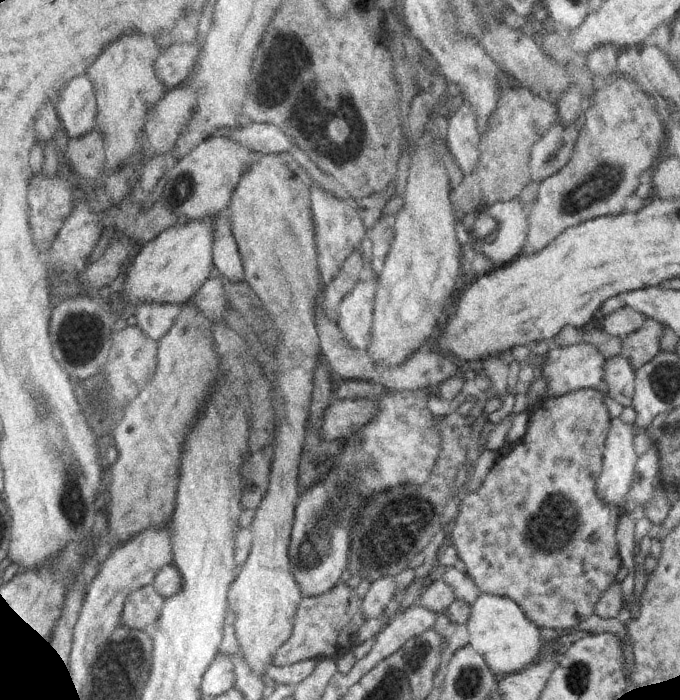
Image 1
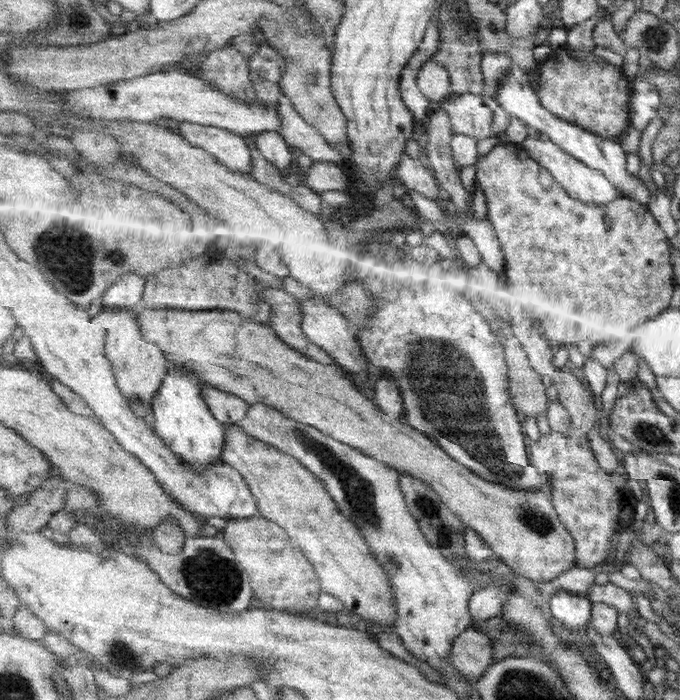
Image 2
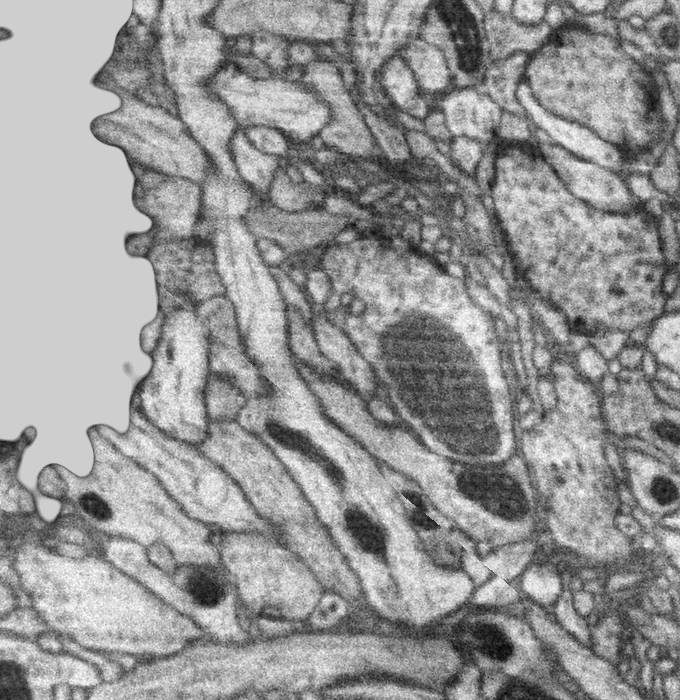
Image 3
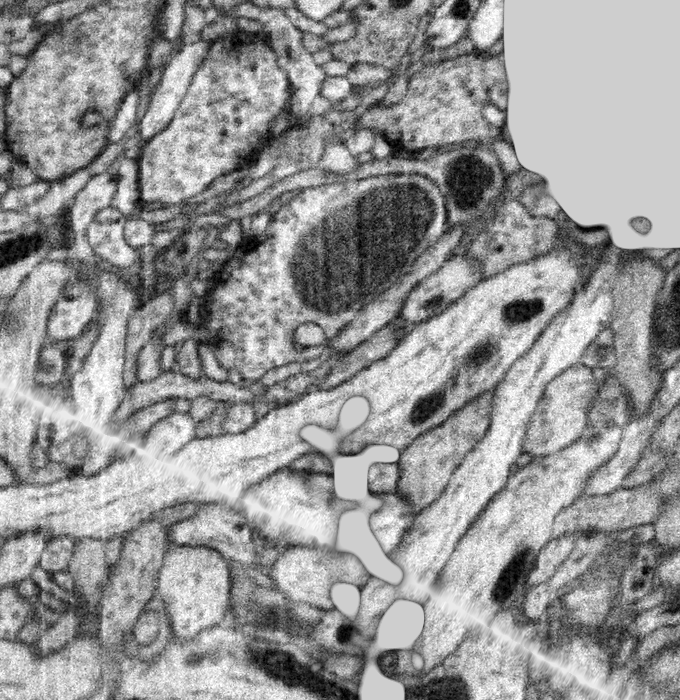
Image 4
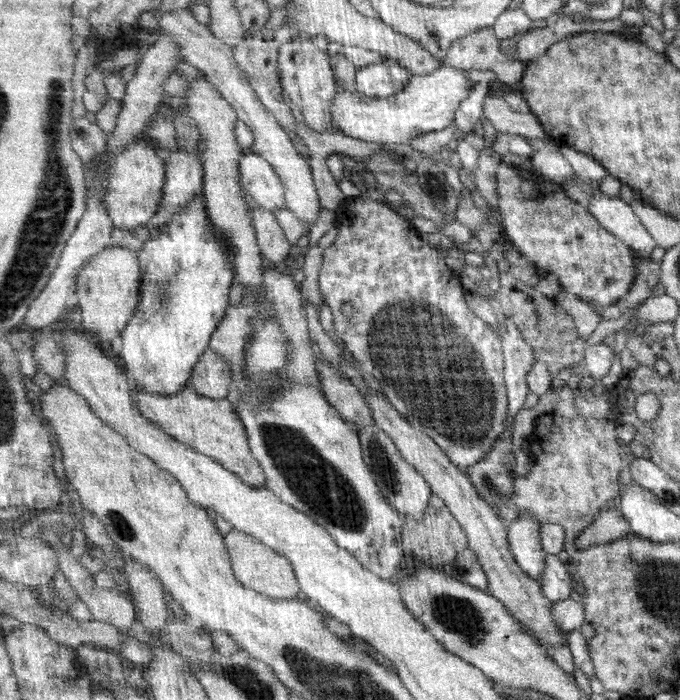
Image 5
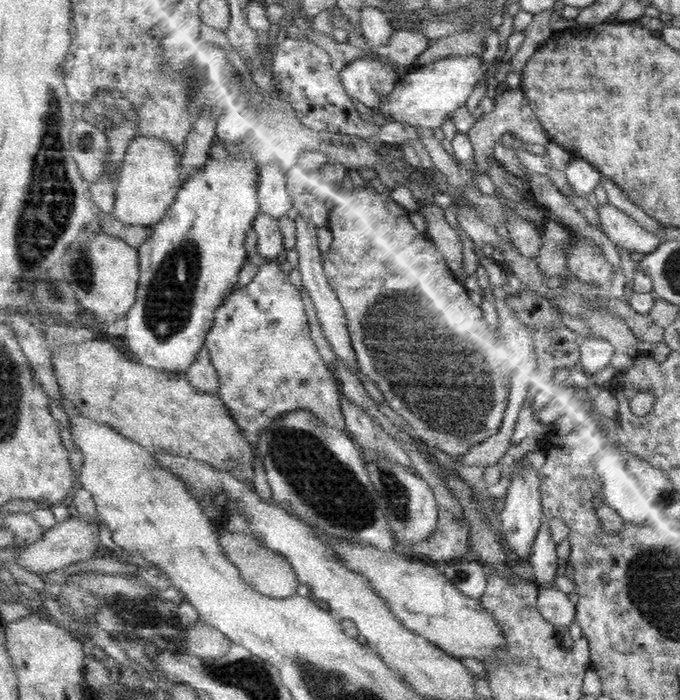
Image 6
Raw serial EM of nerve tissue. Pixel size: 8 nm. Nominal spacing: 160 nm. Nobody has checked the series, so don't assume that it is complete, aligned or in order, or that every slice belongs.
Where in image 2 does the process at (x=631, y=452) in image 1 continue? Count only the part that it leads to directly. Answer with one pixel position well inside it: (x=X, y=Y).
(x=588, y=185)

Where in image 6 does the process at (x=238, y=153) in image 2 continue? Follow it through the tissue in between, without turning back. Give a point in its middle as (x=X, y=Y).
(x=276, y=200)

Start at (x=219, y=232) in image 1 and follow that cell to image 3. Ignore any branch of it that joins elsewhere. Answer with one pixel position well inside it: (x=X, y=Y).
(x=224, y=399)

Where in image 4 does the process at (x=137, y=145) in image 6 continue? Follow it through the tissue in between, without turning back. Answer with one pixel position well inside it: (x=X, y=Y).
(x=194, y=579)

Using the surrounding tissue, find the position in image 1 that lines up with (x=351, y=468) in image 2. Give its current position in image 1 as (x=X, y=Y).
(x=238, y=404)

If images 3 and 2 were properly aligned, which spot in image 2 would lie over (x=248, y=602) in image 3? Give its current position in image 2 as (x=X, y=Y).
(x=254, y=598)

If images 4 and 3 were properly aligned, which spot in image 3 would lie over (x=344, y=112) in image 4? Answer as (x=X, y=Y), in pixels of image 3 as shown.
(x=568, y=367)

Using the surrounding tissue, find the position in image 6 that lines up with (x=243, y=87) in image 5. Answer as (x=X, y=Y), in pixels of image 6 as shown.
(x=239, y=85)

